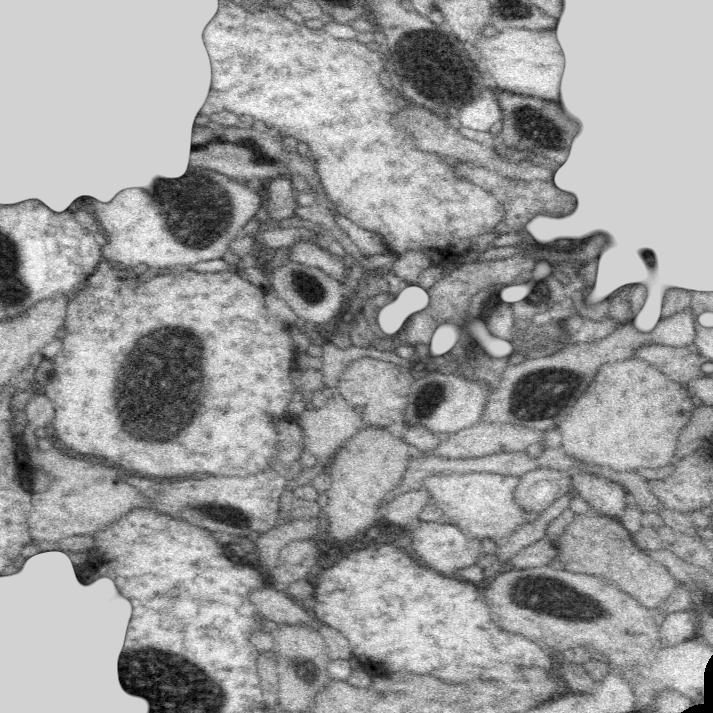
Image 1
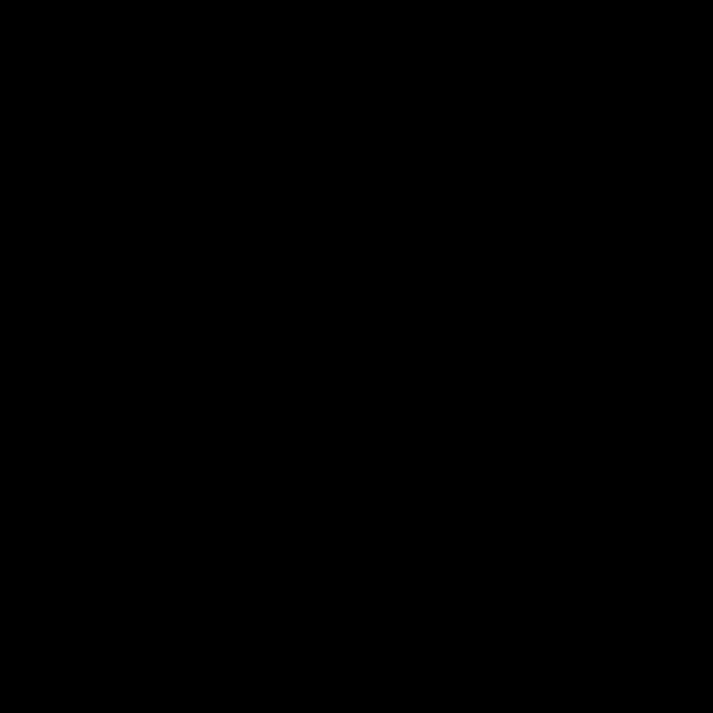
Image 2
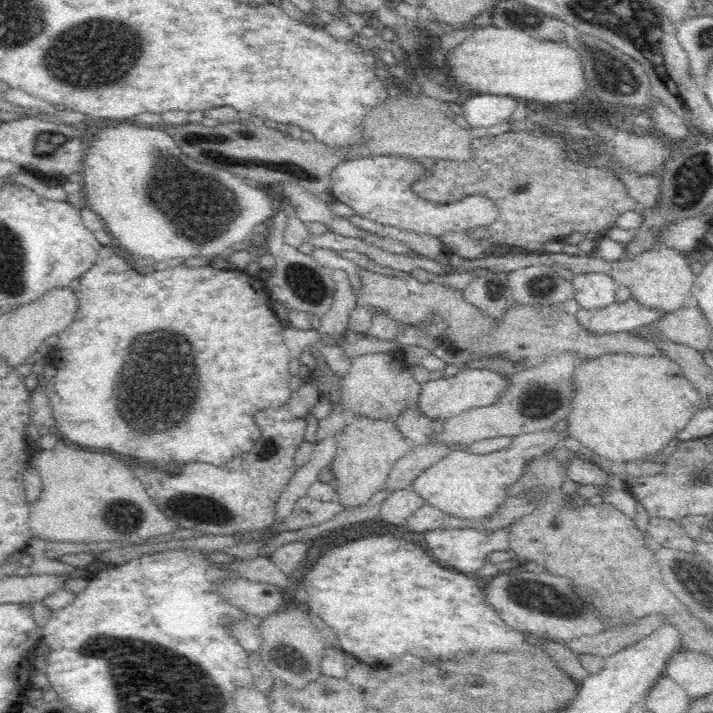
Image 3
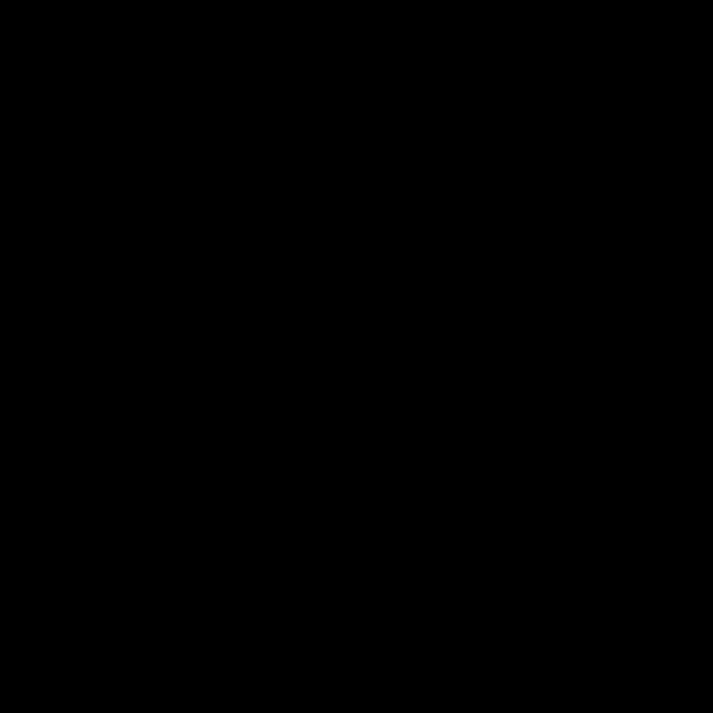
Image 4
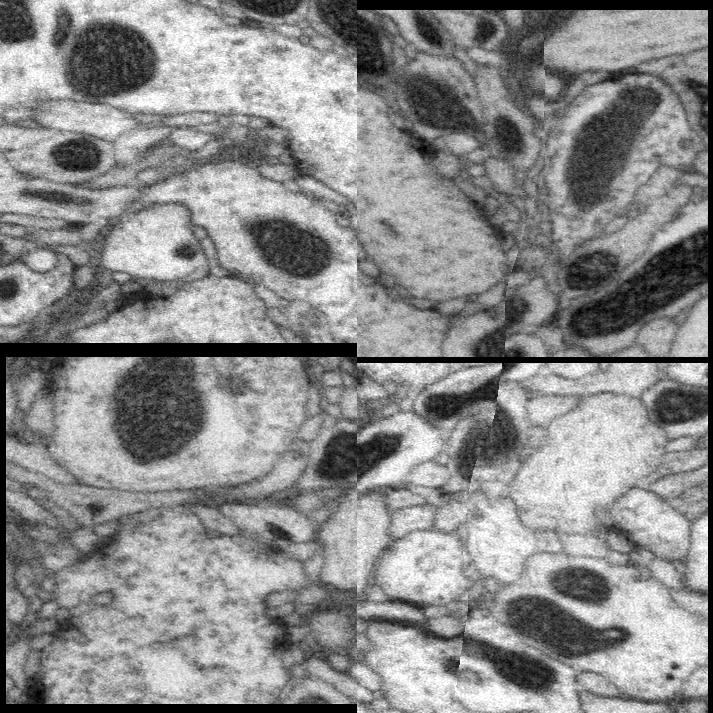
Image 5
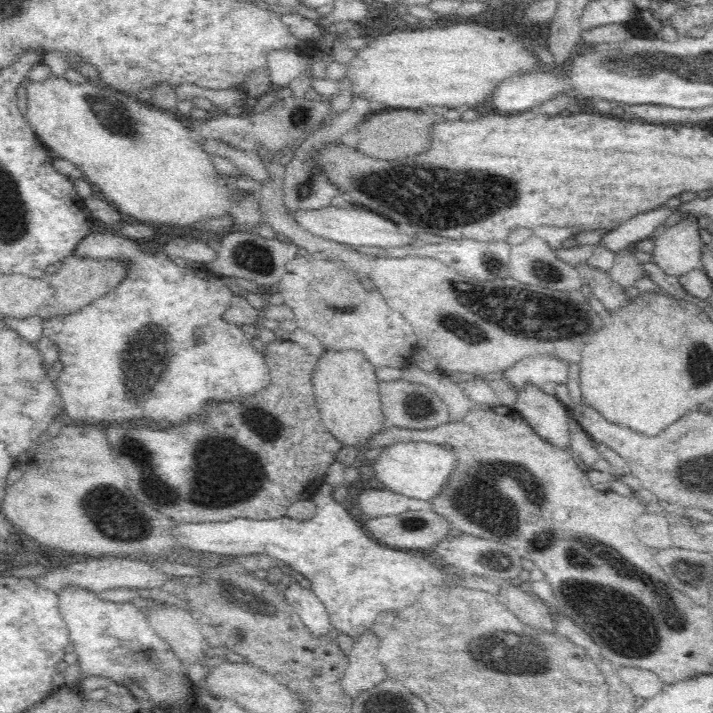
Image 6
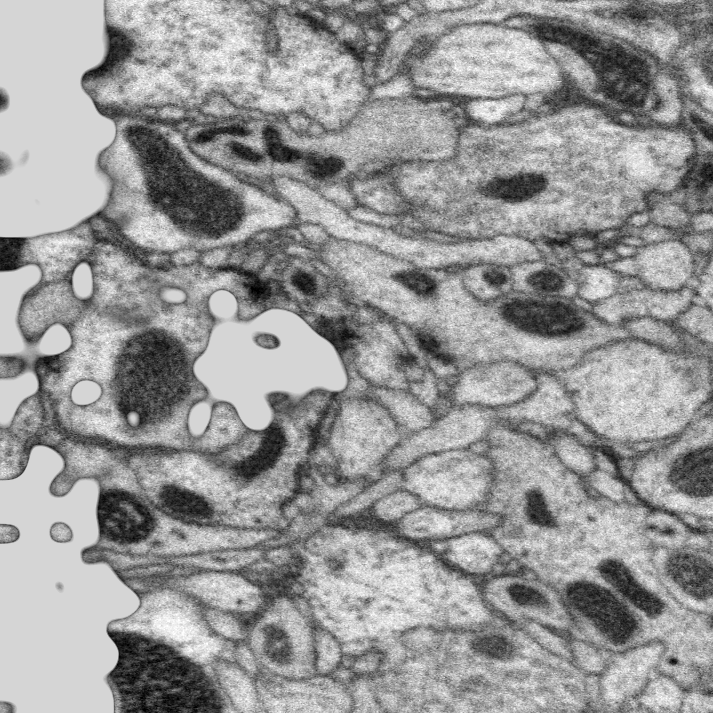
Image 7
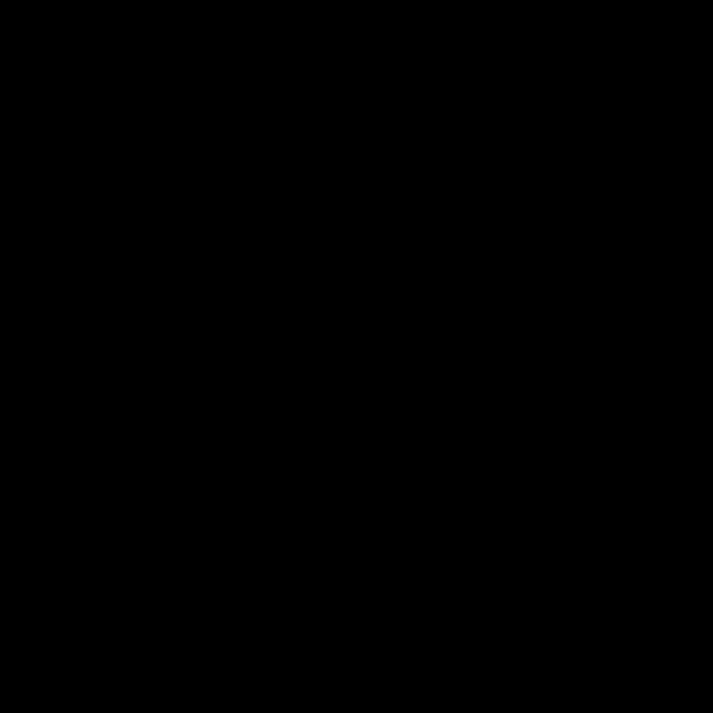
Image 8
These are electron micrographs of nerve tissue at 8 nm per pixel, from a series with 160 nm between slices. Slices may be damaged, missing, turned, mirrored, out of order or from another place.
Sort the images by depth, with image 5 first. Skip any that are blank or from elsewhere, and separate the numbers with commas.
5, 1, 3, 7, 6

